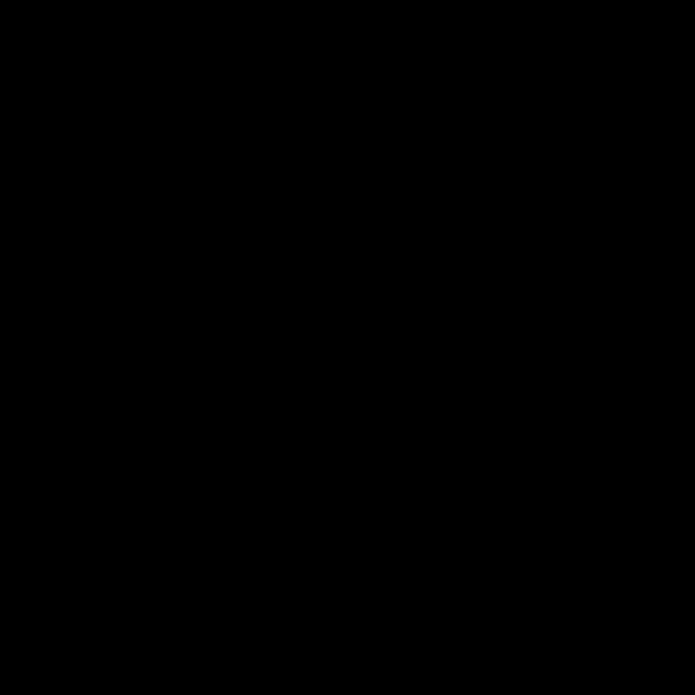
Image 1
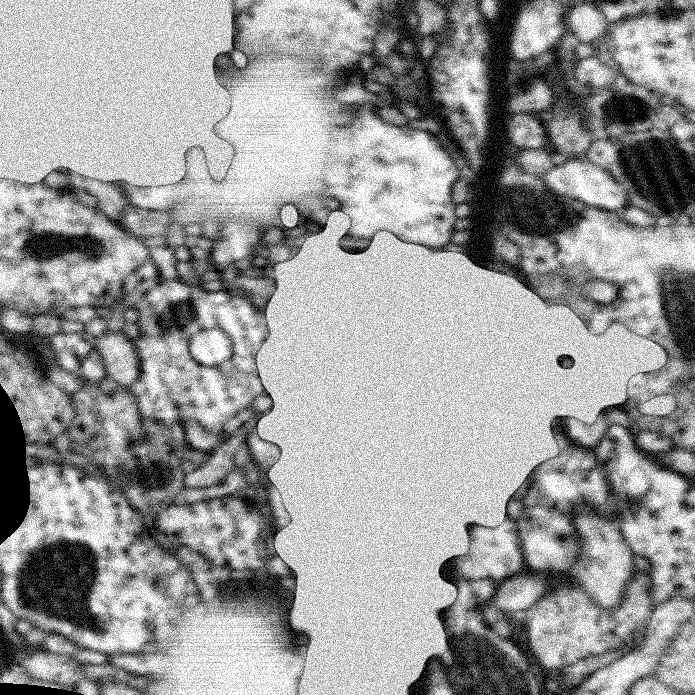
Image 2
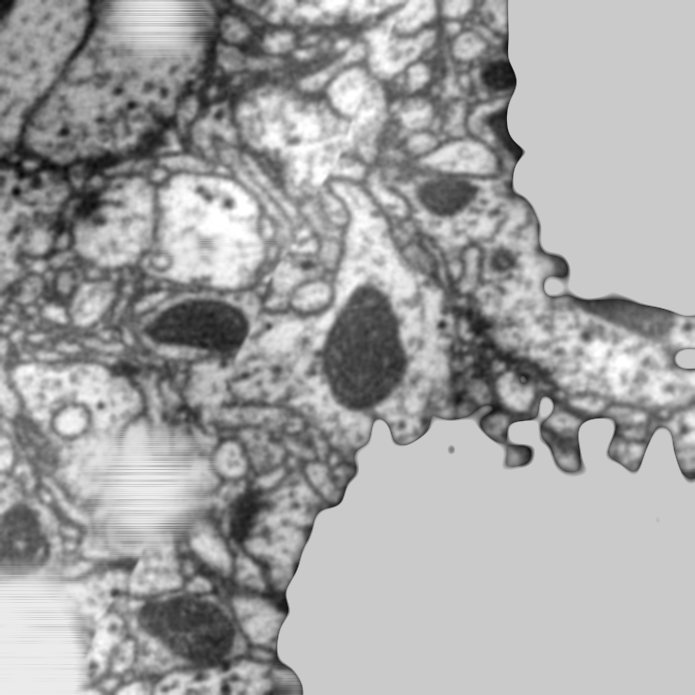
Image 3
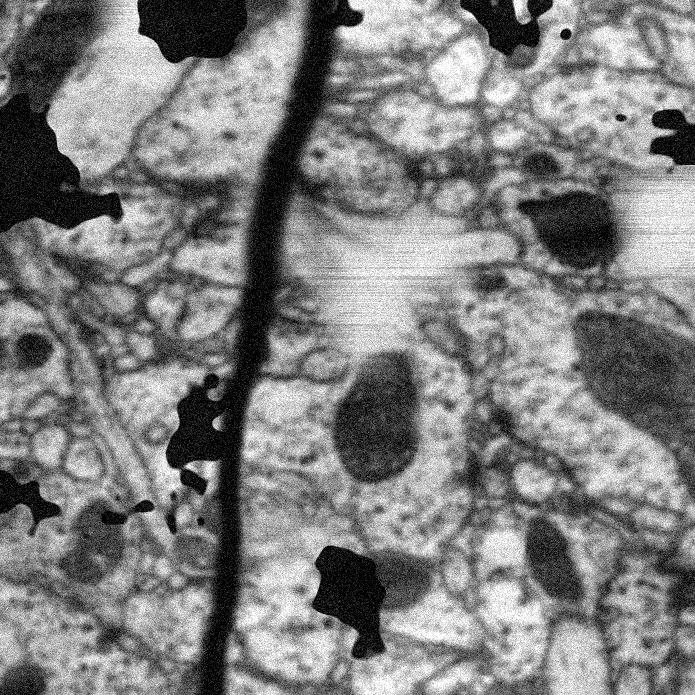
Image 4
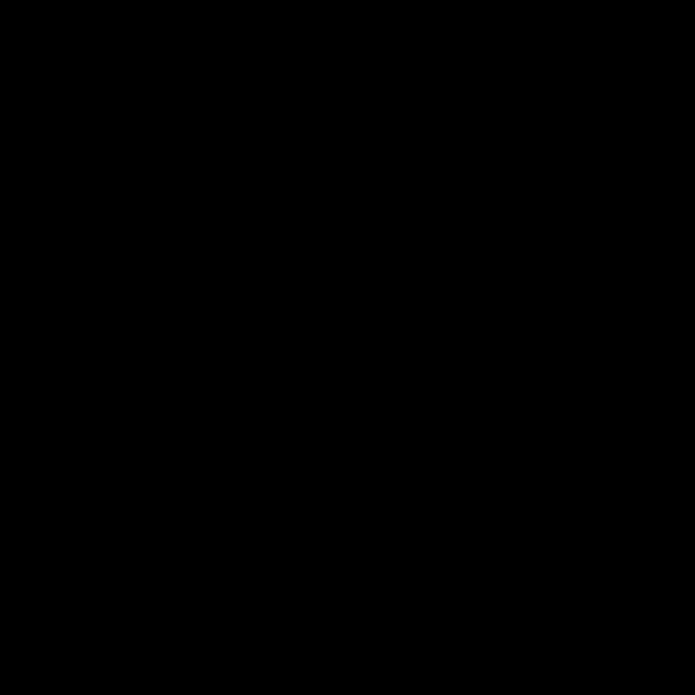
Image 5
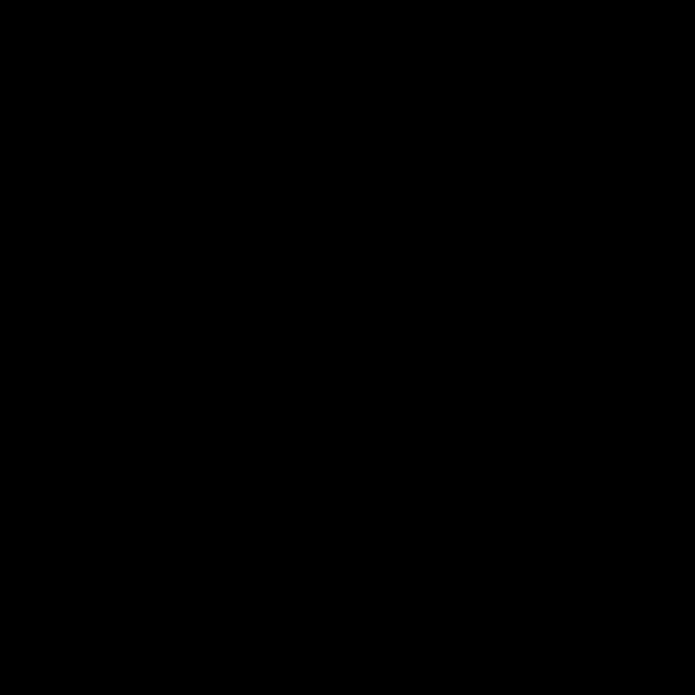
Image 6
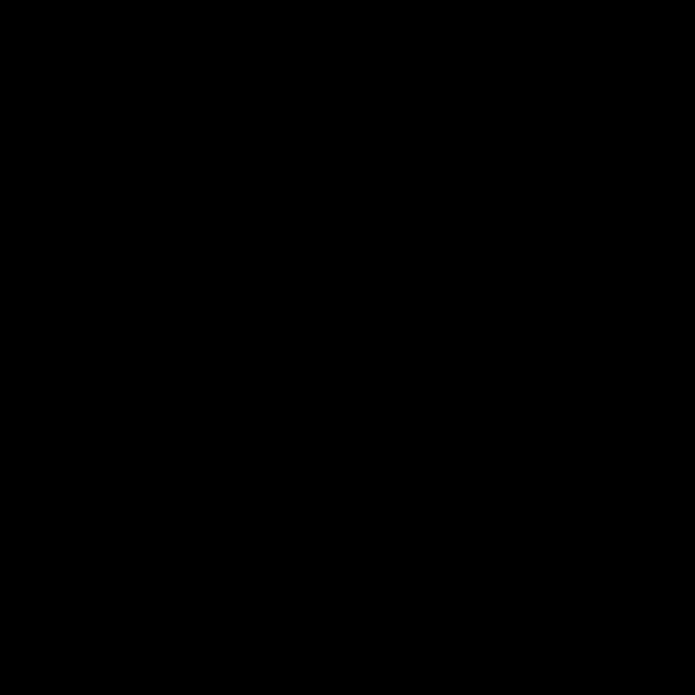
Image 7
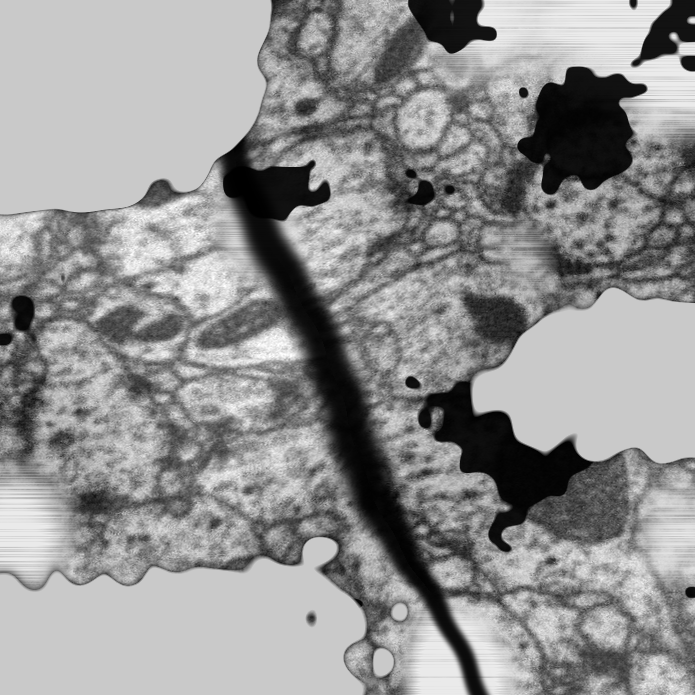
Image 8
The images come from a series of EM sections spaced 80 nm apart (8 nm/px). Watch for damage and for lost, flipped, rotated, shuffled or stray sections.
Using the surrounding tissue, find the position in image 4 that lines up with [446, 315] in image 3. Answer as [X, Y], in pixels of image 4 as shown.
[464, 398]

